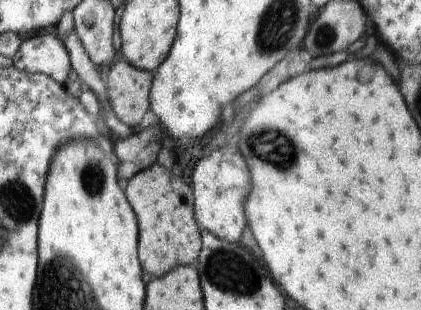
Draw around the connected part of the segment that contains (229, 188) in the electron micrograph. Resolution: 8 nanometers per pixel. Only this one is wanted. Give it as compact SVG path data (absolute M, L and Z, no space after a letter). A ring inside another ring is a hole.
M223 148L219 152L214 150L209 158L203 158L197 163L191 182L194 217L199 226L227 242L241 242L241 234L247 224L244 204L252 183L249 167L241 154L237 154L235 148Z

